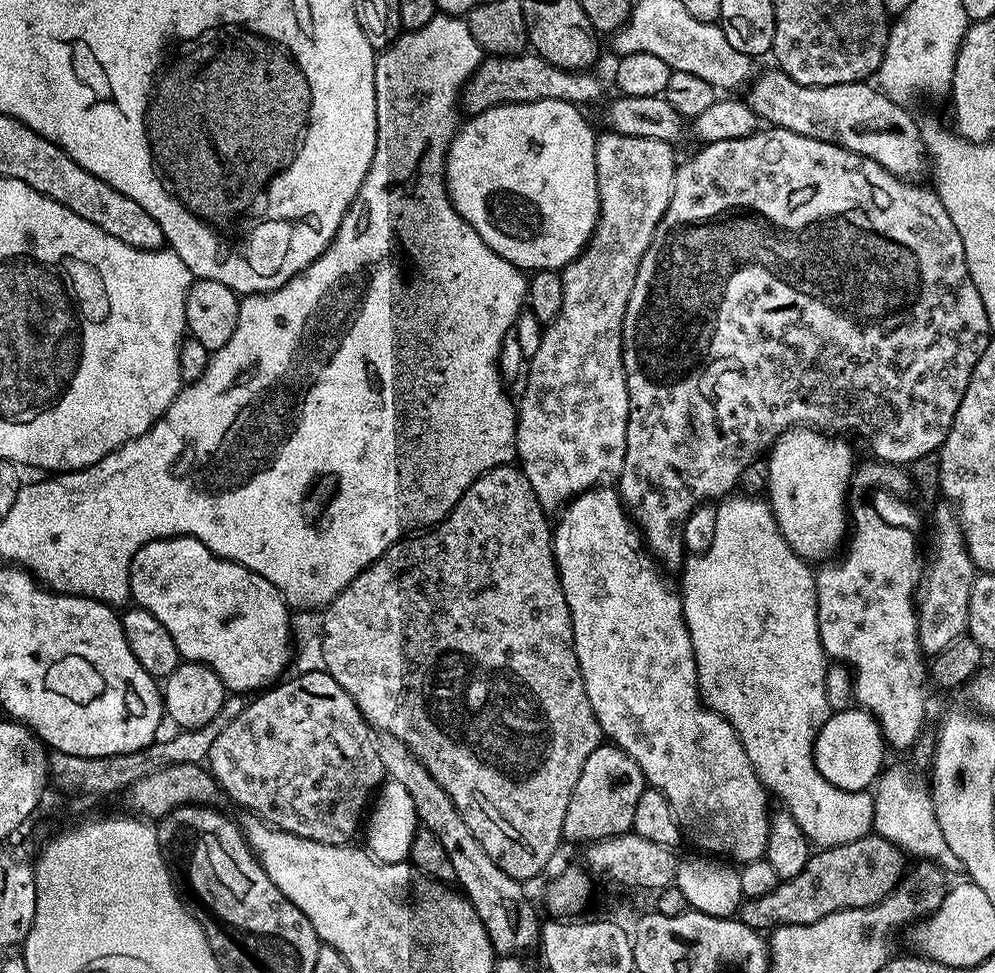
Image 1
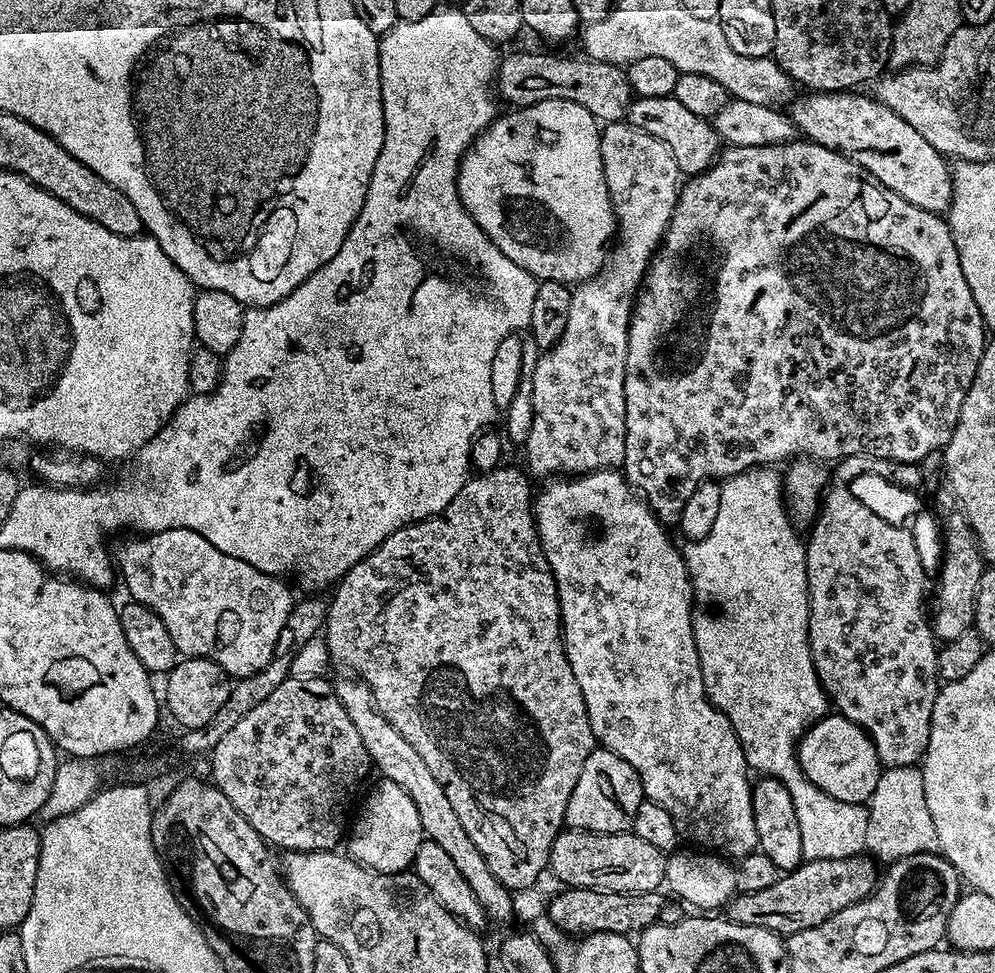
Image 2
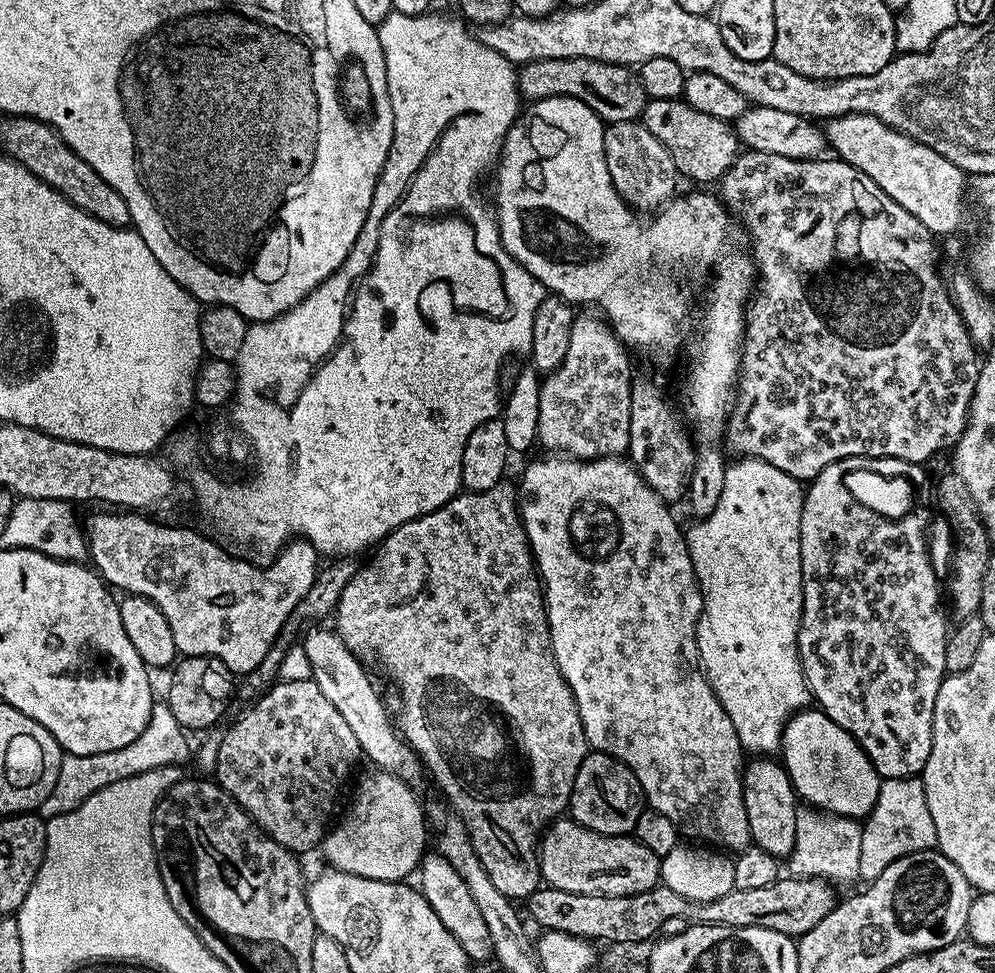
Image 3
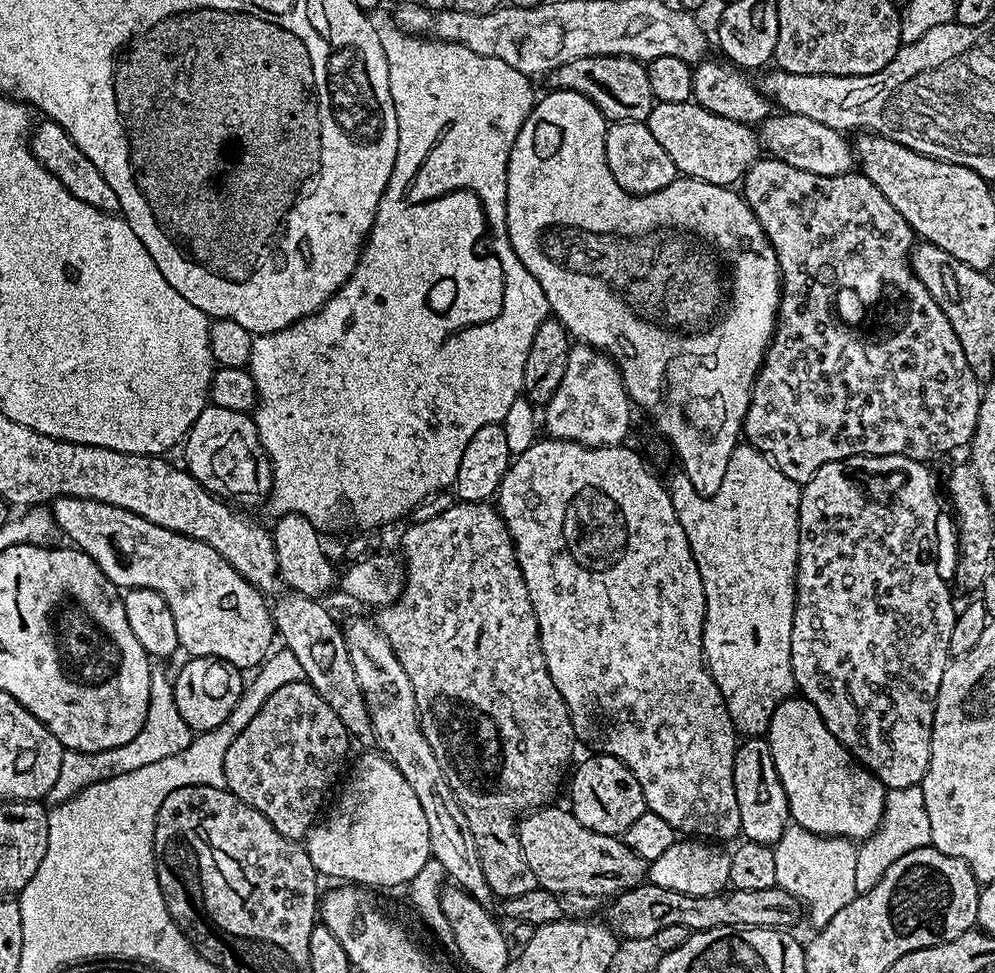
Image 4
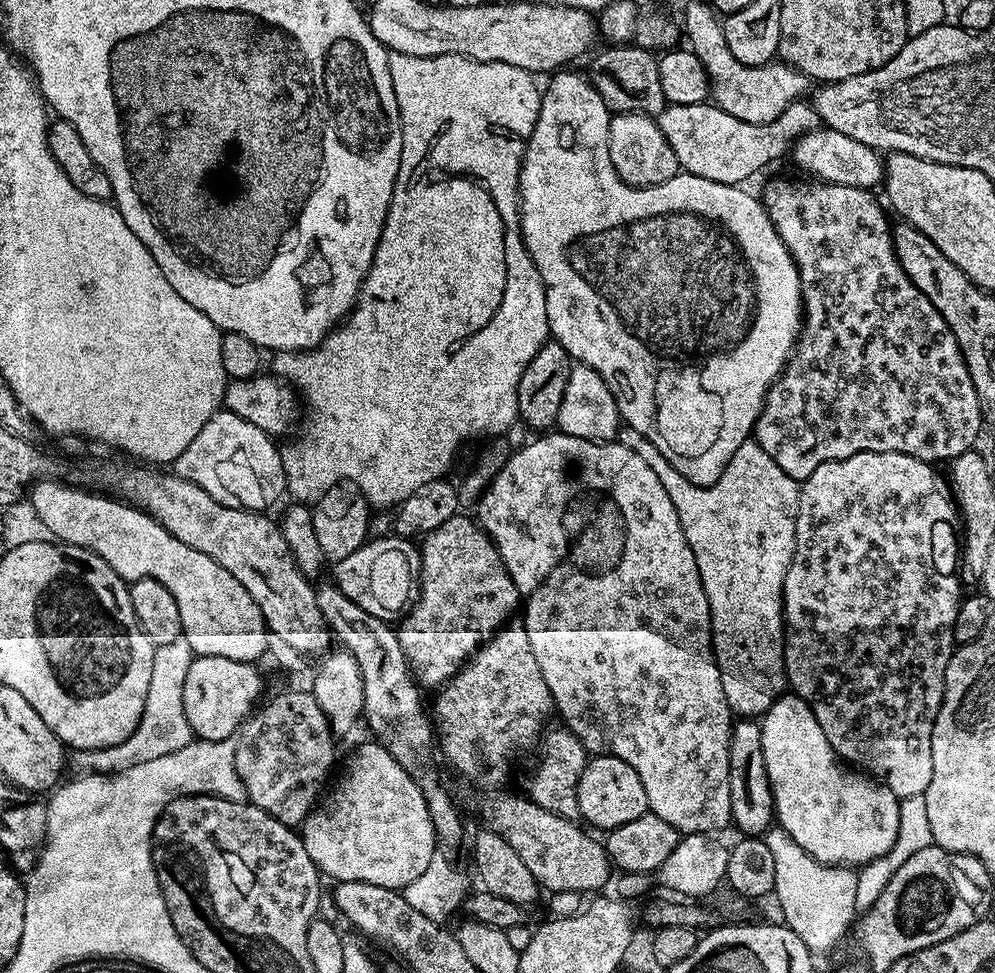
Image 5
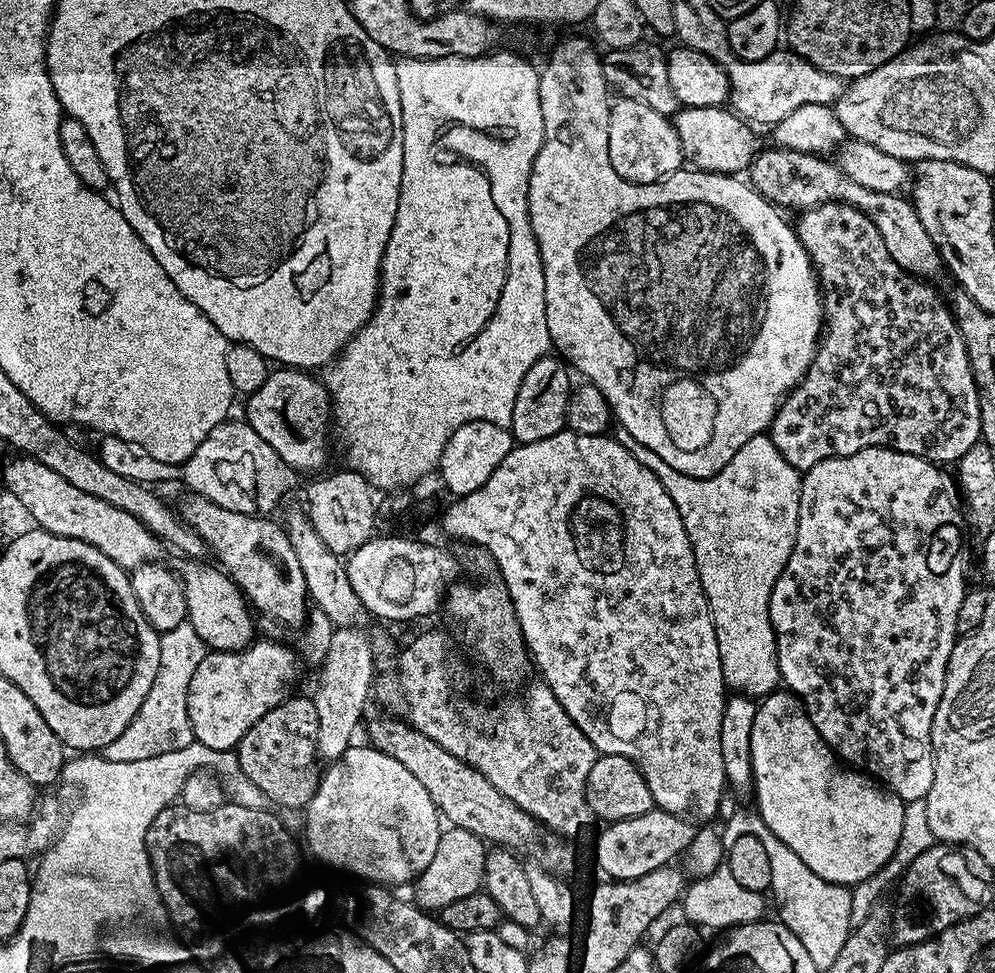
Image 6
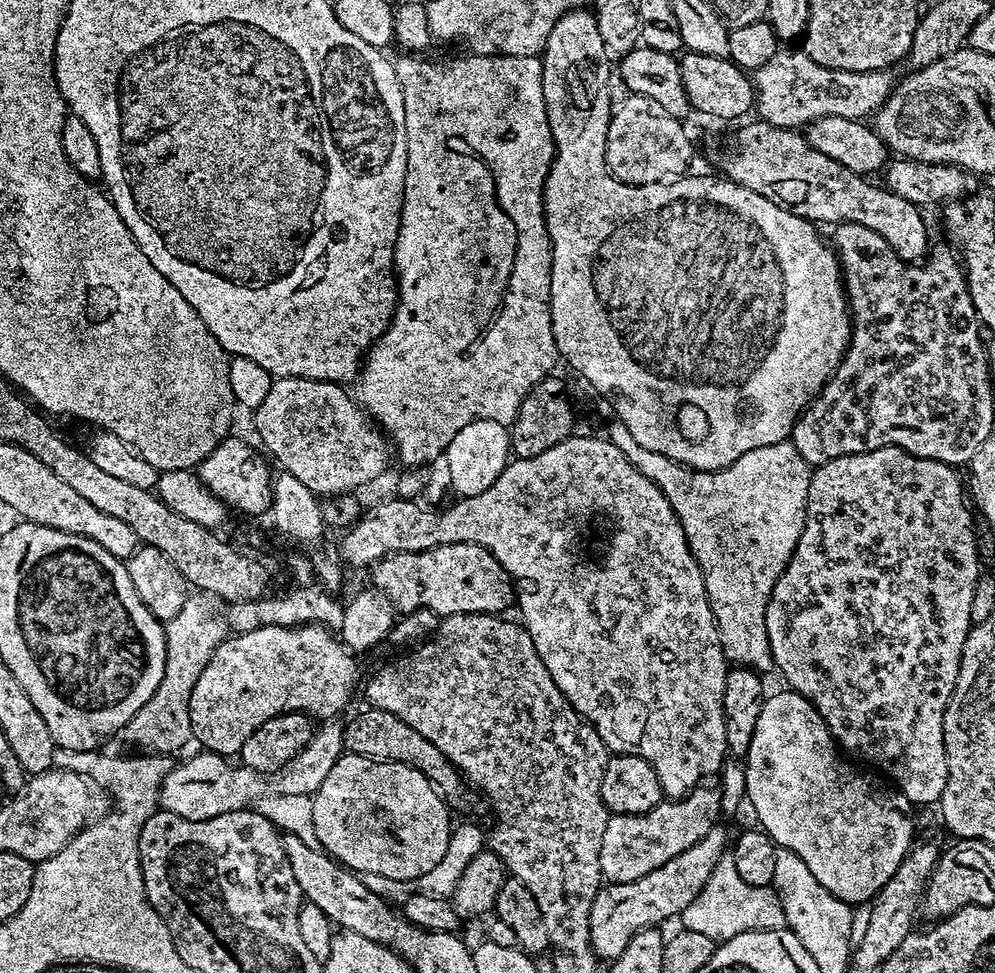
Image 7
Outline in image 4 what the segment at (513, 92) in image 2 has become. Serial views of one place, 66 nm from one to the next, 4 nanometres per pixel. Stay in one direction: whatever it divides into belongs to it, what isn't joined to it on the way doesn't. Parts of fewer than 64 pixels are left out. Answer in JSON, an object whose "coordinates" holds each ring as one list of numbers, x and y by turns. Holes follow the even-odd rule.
{"coordinates":[[591,56,590,58,574,58,574,62,566,62,549,72,546,83,552,90,574,90,582,94,604,116,605,120,647,121,653,106,650,76,647,67,641,61,629,56]]}

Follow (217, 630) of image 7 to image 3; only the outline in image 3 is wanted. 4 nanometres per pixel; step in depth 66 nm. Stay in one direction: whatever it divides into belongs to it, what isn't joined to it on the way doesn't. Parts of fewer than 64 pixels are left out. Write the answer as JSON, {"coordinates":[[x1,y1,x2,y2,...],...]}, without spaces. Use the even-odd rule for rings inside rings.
{"coordinates":[[155,703,151,712,151,720,147,723,143,733,121,750,103,751,102,754,90,755,65,753,59,764,54,789,50,790,46,801,40,804,39,815,46,820,61,816,77,809,86,798,92,797,98,790,113,785,114,782,149,772,152,769,182,764,190,750,186,736,186,730,178,722,167,703]]}

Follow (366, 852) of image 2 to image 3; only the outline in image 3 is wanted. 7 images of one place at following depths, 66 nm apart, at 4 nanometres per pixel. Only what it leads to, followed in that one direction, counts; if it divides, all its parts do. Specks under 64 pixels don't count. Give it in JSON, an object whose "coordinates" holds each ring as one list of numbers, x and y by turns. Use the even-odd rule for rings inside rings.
{"coordinates":[[372,770,361,782,340,825,335,825,322,841,322,853,332,863,329,865,335,871,362,878,407,881,408,875,419,869,426,855,424,839,430,836,426,812,420,809,412,792,415,791,394,774]]}

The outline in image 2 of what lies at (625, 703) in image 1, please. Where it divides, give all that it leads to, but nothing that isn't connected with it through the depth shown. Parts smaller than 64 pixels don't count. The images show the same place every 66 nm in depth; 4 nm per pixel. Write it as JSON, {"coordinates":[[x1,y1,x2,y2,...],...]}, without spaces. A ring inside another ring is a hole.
{"coordinates":[[605,470,603,472,585,472,583,476,574,476,571,478,556,478,548,484,544,489,537,491,534,496,534,511,536,513,536,529,540,535,540,545,546,554,546,562,550,566,550,570,554,574,554,582,558,590,558,602,560,603,560,623,564,630,564,649,566,650,566,658,570,662,570,670,574,670,574,678,578,678,578,686,582,686,582,698,586,702,586,714,590,718,590,726,594,730,594,738,597,745,602,748,608,748,614,754,618,754,622,758,626,758,626,762,630,762,630,766,634,766,634,770,638,774,638,778,642,782,642,790,645,797,654,802,658,802,658,806,663,806,670,813,670,818,674,818,674,826,678,830,678,834,685,841,689,840,689,845,699,846,704,850,711,850,713,853,719,854,725,858,739,858,757,851,758,848,758,826,754,826,754,810,752,809,752,785,753,781,748,780,750,777,750,769,746,758,742,754,742,746,738,742,738,734,734,734,734,726,730,726,730,722,726,718,726,714,718,711,712,701,709,700,704,683,702,682,702,666,698,662,698,646,694,642,694,634,692,633,692,614,694,611,694,597,692,594,692,579,688,573,688,567,684,561,684,553,674,541,668,537,669,529,660,523,656,513,648,507,647,503,634,491,631,484,624,478,623,471]]}

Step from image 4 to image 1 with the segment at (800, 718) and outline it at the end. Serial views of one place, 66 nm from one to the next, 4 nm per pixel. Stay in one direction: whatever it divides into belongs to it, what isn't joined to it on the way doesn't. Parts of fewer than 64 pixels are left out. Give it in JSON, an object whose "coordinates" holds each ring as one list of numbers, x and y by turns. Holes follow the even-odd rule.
{"coordinates":[[859,706,851,707,845,712,833,711,829,715,827,723,817,736,814,754,817,768,827,781,842,789,863,791,871,789,877,783,885,767,886,741,880,731,880,724,871,712]]}

